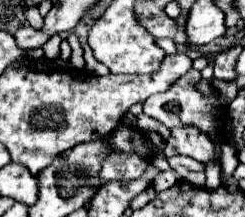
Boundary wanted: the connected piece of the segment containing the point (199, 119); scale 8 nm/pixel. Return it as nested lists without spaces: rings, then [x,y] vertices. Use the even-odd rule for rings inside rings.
[[[190,70],[186,76],[182,76],[178,82],[174,82],[166,92],[162,94],[154,94],[144,102],[144,112],[156,120],[160,120],[164,126],[168,128],[178,128],[178,126],[186,126],[186,124],[194,124],[198,126],[202,132],[210,134],[214,132],[214,110],[212,104],[218,100],[218,94],[214,96],[204,96],[202,92],[196,90],[196,82],[200,80],[200,72],[198,70]]]

